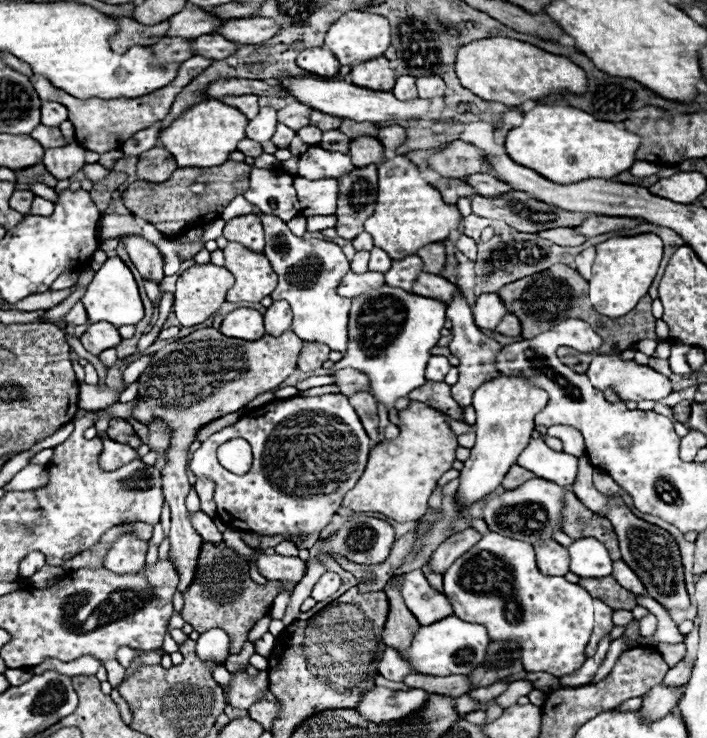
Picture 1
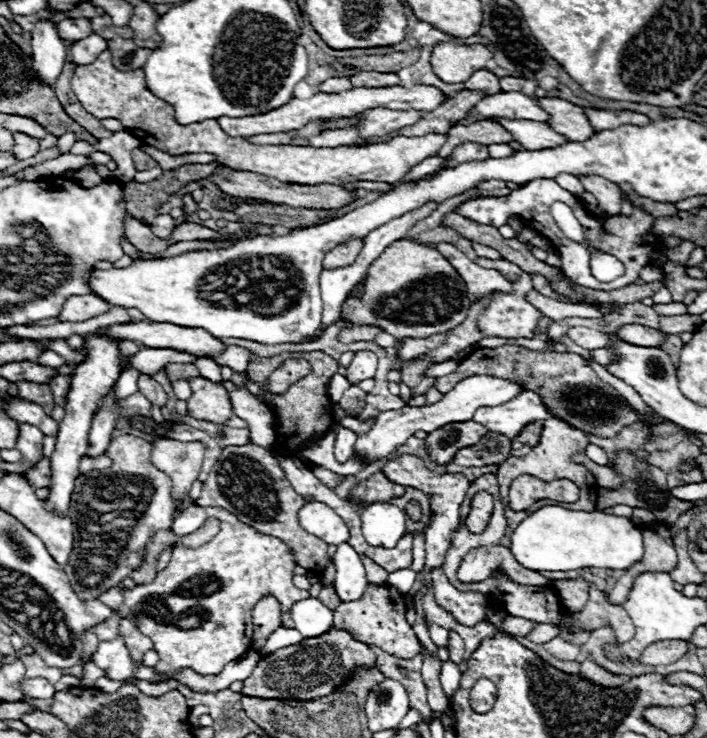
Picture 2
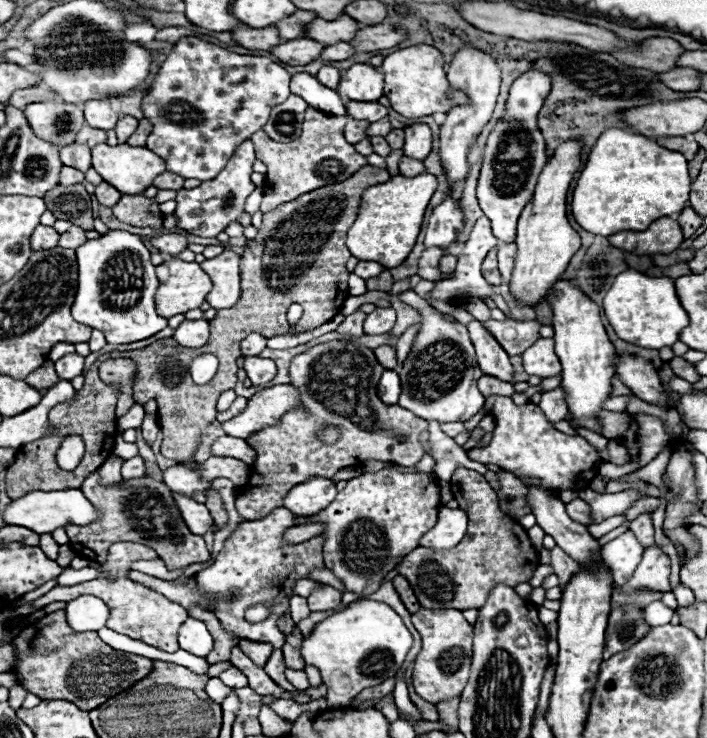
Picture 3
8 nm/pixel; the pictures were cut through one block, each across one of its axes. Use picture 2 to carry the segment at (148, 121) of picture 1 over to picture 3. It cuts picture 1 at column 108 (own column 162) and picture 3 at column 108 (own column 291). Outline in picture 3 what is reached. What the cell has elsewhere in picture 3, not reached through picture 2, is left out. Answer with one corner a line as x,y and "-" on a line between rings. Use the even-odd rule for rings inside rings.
100,144
92,148
92,168
118,192
134,196
134,194
142,194
148,186
152,186
152,180
166,170
166,164
164,164
164,158
156,156
152,150
144,146
132,148
128,144
118,144
118,146

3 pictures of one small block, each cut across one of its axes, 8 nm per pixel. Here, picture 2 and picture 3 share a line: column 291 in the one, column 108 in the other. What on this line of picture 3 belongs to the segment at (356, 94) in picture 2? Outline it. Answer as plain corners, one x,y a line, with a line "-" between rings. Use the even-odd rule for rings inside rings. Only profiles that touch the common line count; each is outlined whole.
88,100
84,104
84,118
88,126
100,130
112,130
120,120
118,112
112,110
108,100

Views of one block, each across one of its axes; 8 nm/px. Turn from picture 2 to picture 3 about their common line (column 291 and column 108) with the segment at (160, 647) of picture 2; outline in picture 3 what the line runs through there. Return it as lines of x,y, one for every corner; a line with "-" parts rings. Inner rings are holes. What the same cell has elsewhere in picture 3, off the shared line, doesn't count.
114,542
108,550
106,562
102,562
98,566
98,570
102,572
98,578
84,582
84,584
76,584
76,586
56,586
48,594
40,596
38,600
34,600
30,604
20,604
14,612
14,618
24,618
24,616
40,610
42,606
46,606
50,602
68,602
68,600
74,600
76,596
84,596
84,594
100,596
110,608
110,616
108,616
108,628
110,630
124,634
124,636
130,636
134,640
140,640
148,646
160,648
164,652
176,652
178,650
178,630
180,630
180,624
184,624
184,620
188,618
188,612
182,606
168,602
162,594
154,592
152,588
146,588
146,586
132,582
128,578
128,572
132,570
130,566
138,560
158,560
158,554
152,548
142,546
142,544

